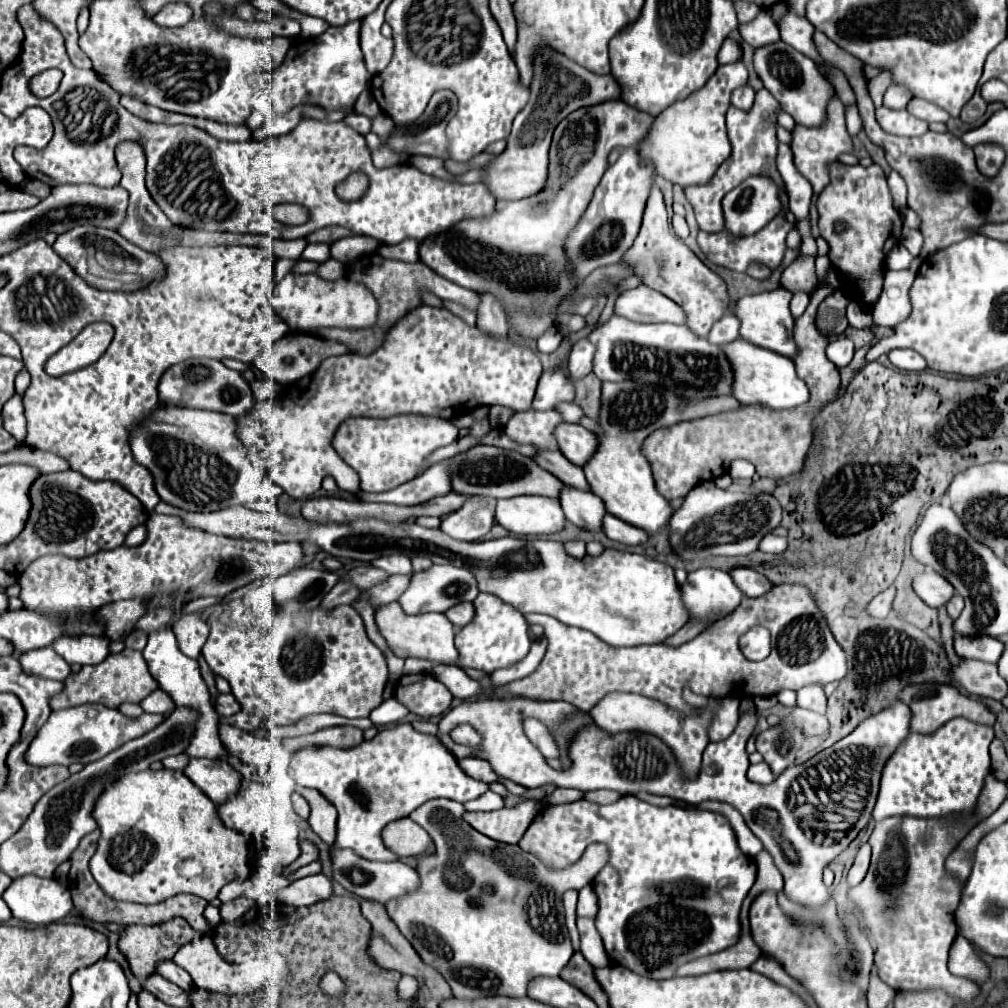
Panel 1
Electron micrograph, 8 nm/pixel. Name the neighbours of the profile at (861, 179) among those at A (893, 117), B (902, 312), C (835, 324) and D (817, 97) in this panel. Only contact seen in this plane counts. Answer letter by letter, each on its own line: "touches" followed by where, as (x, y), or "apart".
A: apart
B: touches (881, 290)
C: touches (846, 293)
D: apart

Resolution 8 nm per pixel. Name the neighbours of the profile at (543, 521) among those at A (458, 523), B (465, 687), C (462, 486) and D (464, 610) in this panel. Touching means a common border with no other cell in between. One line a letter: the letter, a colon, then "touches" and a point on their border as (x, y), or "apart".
A: touches (494, 511)
B: apart
C: touches (528, 495)
D: apart

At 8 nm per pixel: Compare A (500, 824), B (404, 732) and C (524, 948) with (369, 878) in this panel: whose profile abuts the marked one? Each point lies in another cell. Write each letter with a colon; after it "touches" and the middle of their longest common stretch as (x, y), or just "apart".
A: apart
B: touches (364, 858)
C: touches (410, 892)

